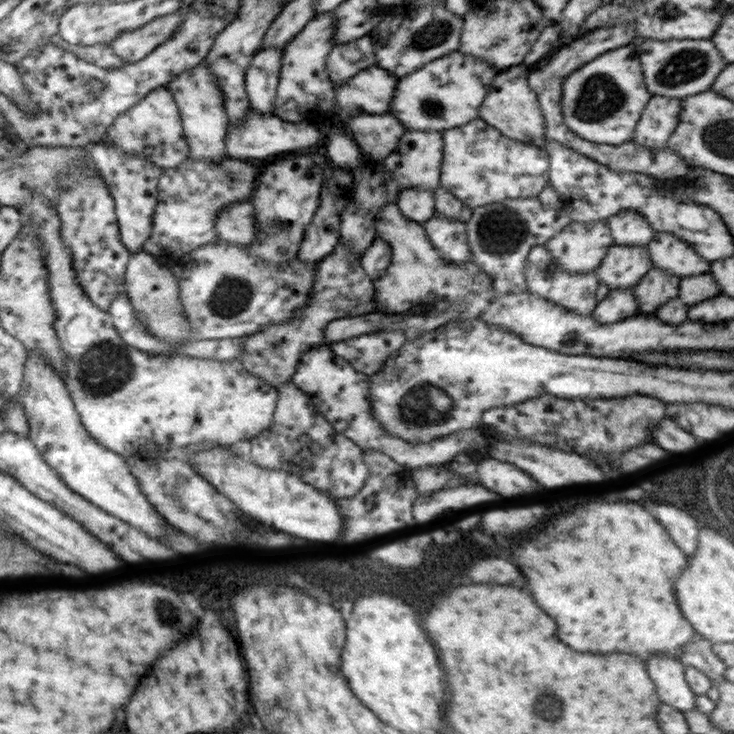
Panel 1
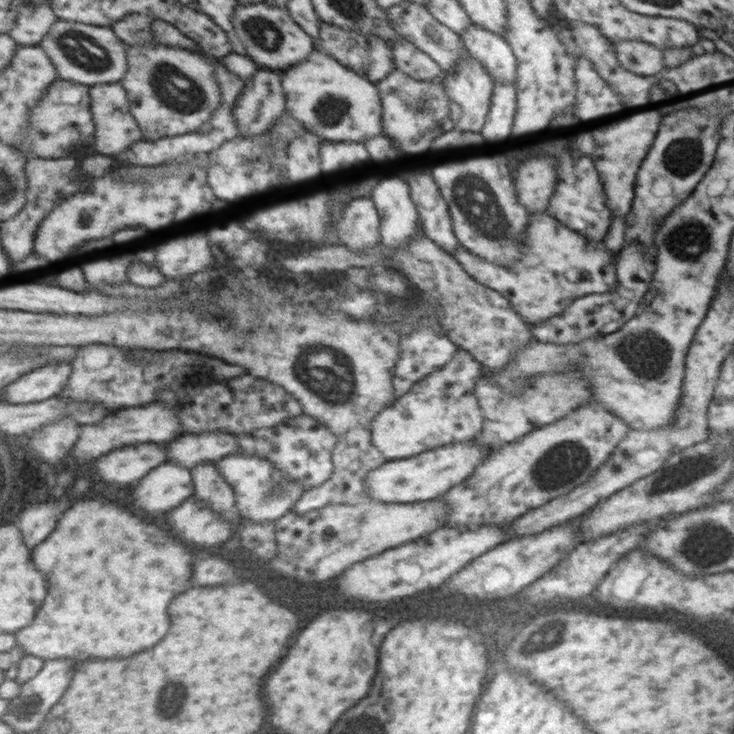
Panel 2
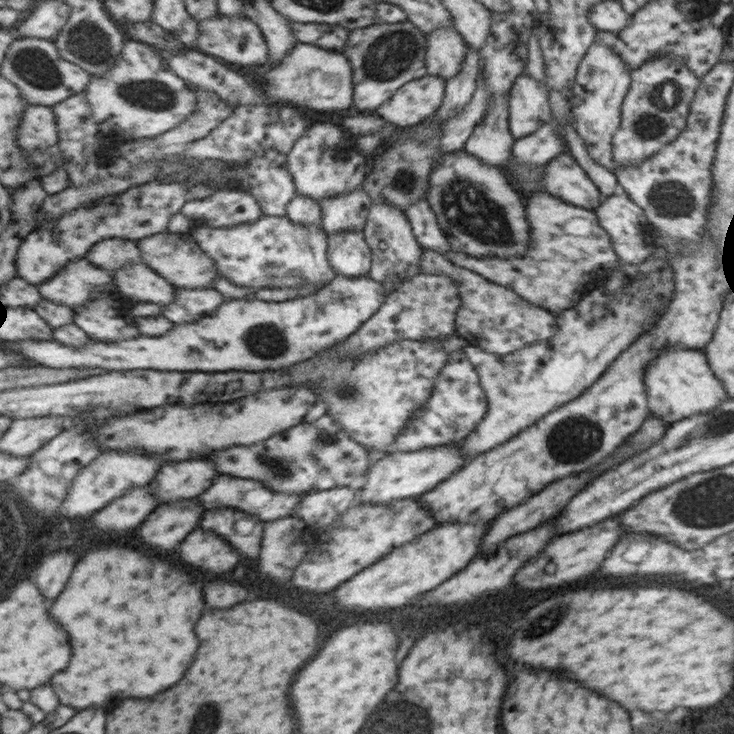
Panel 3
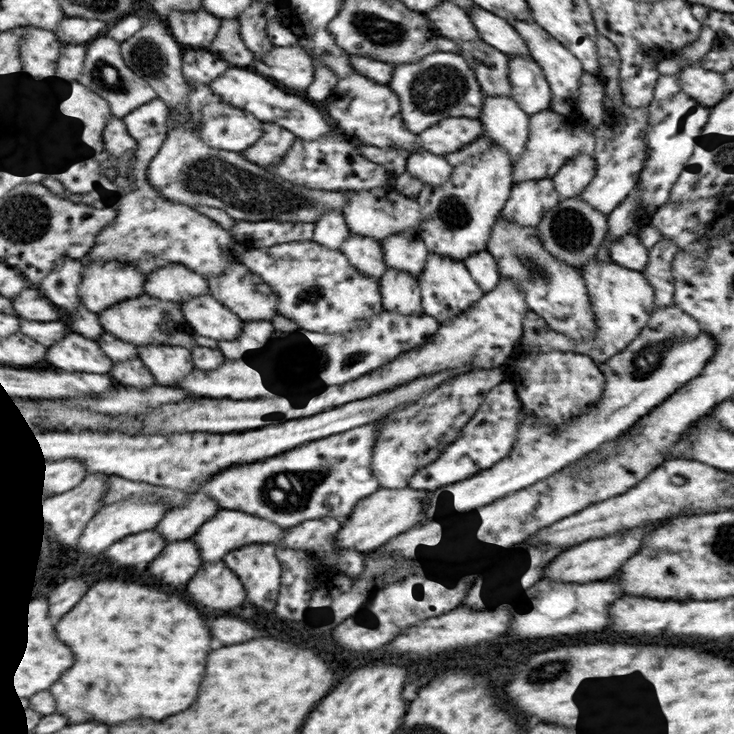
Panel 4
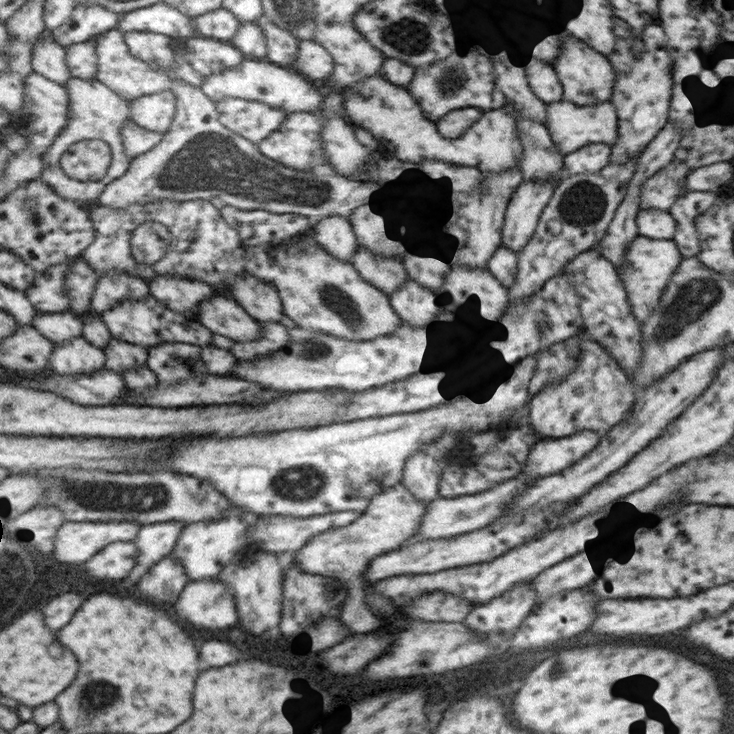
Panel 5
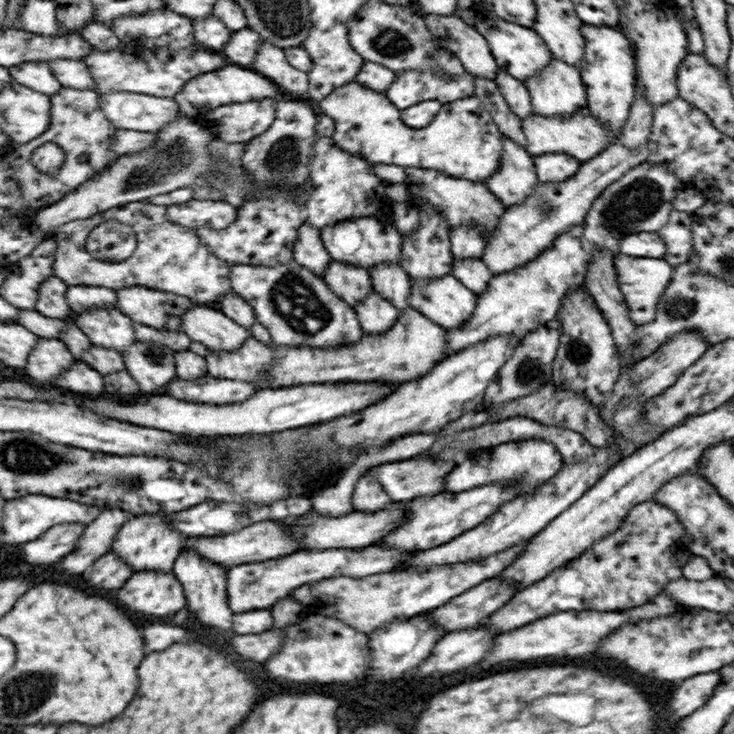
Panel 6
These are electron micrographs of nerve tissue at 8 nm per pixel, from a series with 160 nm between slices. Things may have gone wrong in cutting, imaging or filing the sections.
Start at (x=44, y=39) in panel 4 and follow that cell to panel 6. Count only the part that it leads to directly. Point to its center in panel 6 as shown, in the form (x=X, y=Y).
(x=39, y=77)

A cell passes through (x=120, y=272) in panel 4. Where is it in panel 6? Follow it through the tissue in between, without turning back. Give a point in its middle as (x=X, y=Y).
(x=80, y=298)

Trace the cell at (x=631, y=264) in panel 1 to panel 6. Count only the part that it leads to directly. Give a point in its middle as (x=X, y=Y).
(x=204, y=324)

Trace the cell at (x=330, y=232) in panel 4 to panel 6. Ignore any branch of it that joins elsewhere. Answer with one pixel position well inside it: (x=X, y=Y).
(x=308, y=250)

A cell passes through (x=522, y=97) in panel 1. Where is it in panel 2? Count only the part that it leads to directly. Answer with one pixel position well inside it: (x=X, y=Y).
(x=264, y=99)

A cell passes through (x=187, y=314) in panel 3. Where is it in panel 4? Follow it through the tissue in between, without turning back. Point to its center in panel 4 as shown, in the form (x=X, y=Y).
(x=255, y=338)

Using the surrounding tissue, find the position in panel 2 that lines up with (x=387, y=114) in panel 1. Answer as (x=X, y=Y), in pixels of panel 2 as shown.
(x=372, y=122)

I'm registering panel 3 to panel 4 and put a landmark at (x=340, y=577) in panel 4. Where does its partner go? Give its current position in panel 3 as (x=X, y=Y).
(x=328, y=549)

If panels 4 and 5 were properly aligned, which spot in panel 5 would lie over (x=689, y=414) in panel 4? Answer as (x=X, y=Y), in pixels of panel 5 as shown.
(x=700, y=397)

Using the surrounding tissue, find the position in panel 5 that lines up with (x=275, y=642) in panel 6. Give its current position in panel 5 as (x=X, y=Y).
(x=339, y=660)

